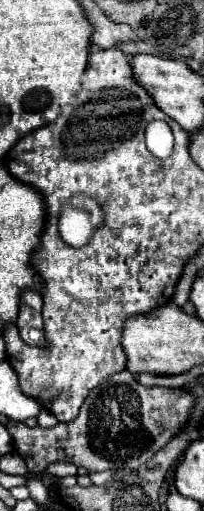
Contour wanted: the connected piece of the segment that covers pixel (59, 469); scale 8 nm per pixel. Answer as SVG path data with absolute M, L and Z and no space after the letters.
M54 463L46 469L48 475L58 475L58 477L68 477L68 475L76 475L76 465L72 463Z

